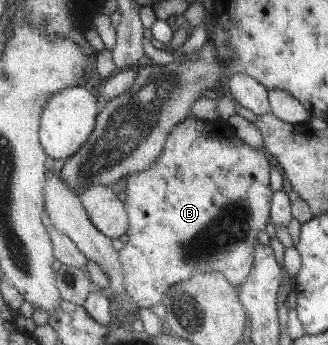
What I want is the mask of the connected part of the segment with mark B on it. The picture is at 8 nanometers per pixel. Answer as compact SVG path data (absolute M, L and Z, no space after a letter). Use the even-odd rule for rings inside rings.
M188 116L169 131L169 135L165 137L161 155L155 159L155 163L151 163L149 169L131 173L131 175L127 175L124 178L126 197L123 209L125 209L127 215L127 231L125 231L125 235L127 235L128 239L121 251L117 253L117 257L119 257L119 263L121 263L119 267L123 269L123 289L129 295L131 303L135 303L137 309L147 308L149 305L155 305L155 303L161 304L163 295L173 285L179 285L179 283L187 281L195 273L211 273L211 271L219 273L235 289L237 285L243 283L243 279L251 271L253 245L255 245L255 241L258 241L258 236L264 232L267 223L270 222L269 209L272 195L271 189L268 187L268 165L270 162L271 159L268 155L257 151L257 149L251 149L241 139L238 139L225 120L217 118L214 121L204 121Z

